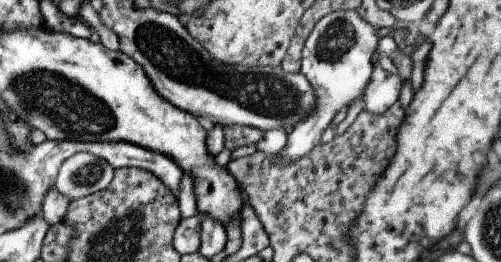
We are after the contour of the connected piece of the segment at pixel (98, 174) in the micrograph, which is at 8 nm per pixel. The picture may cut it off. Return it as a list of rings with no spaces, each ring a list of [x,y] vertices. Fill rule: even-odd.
[[[76,152],[62,163],[54,188],[72,201],[103,191],[112,182],[113,174],[106,159]]]

